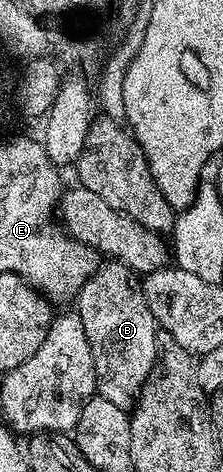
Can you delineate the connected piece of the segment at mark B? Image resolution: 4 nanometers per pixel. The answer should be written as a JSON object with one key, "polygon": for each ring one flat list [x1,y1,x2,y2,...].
{"polygon":[[109,259,98,264,95,272,83,283,75,298,75,312,83,319,83,331,87,335,87,343,91,343,91,355,95,359,95,375,97,376,97,393,103,399,111,399,115,407,132,410,143,383,149,378,159,352,159,326,151,315,151,307,145,298,145,291,138,274,128,265,116,259]]}

